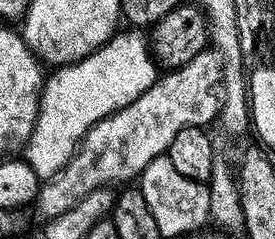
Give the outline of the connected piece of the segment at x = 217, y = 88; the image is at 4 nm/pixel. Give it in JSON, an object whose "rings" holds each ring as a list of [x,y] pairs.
{"rings":[[[206,52],[195,56],[190,64],[162,75],[131,106],[90,128],[70,162],[40,187],[35,207],[43,219],[55,219],[70,212],[97,189],[112,187],[115,182],[129,184],[132,178],[133,181],[140,179],[143,171],[168,155],[175,136],[179,136],[183,128],[209,128],[212,122],[214,125],[220,117],[221,104],[221,55]]]}

